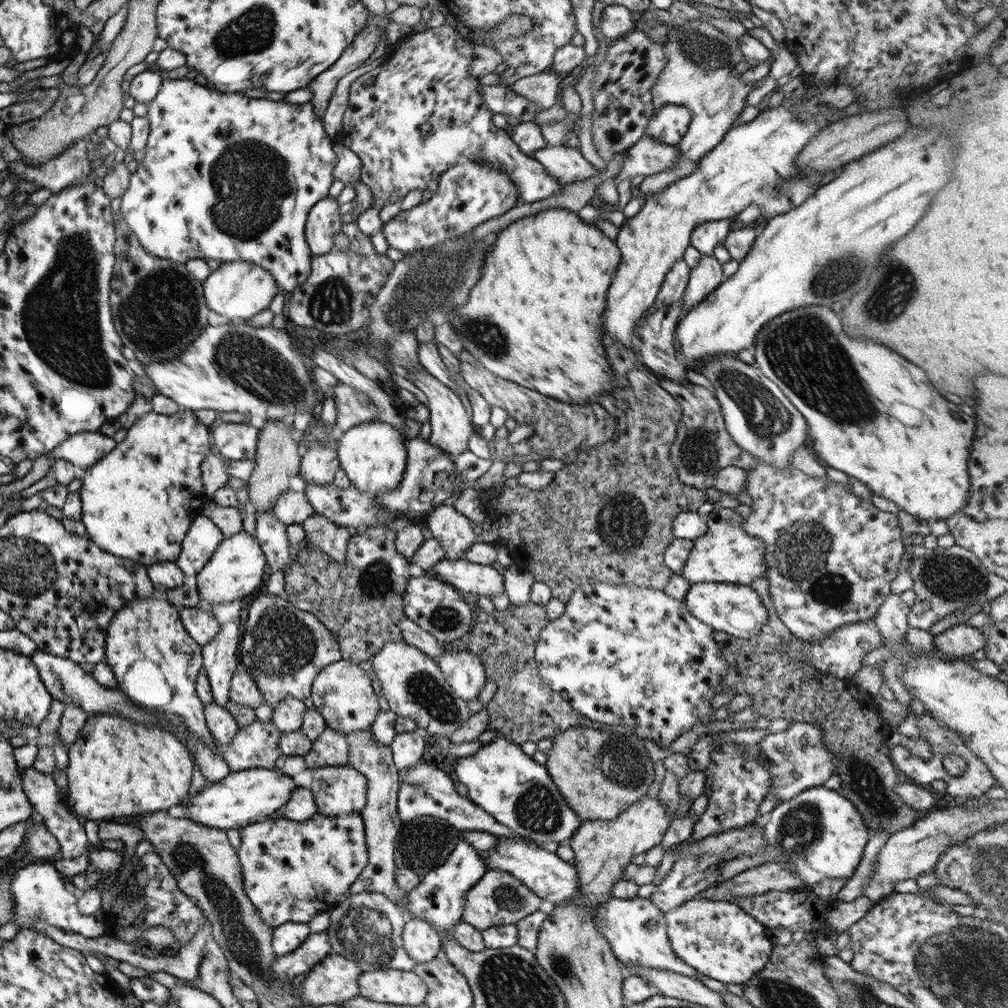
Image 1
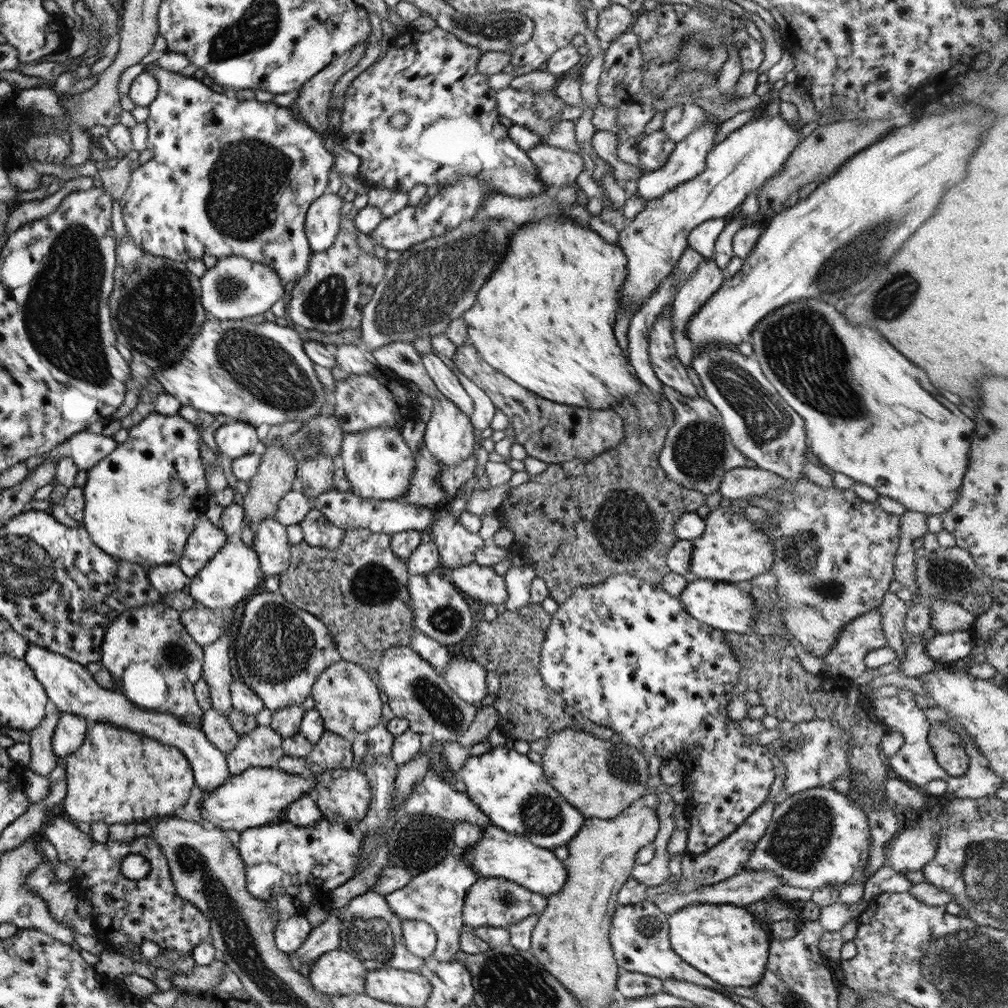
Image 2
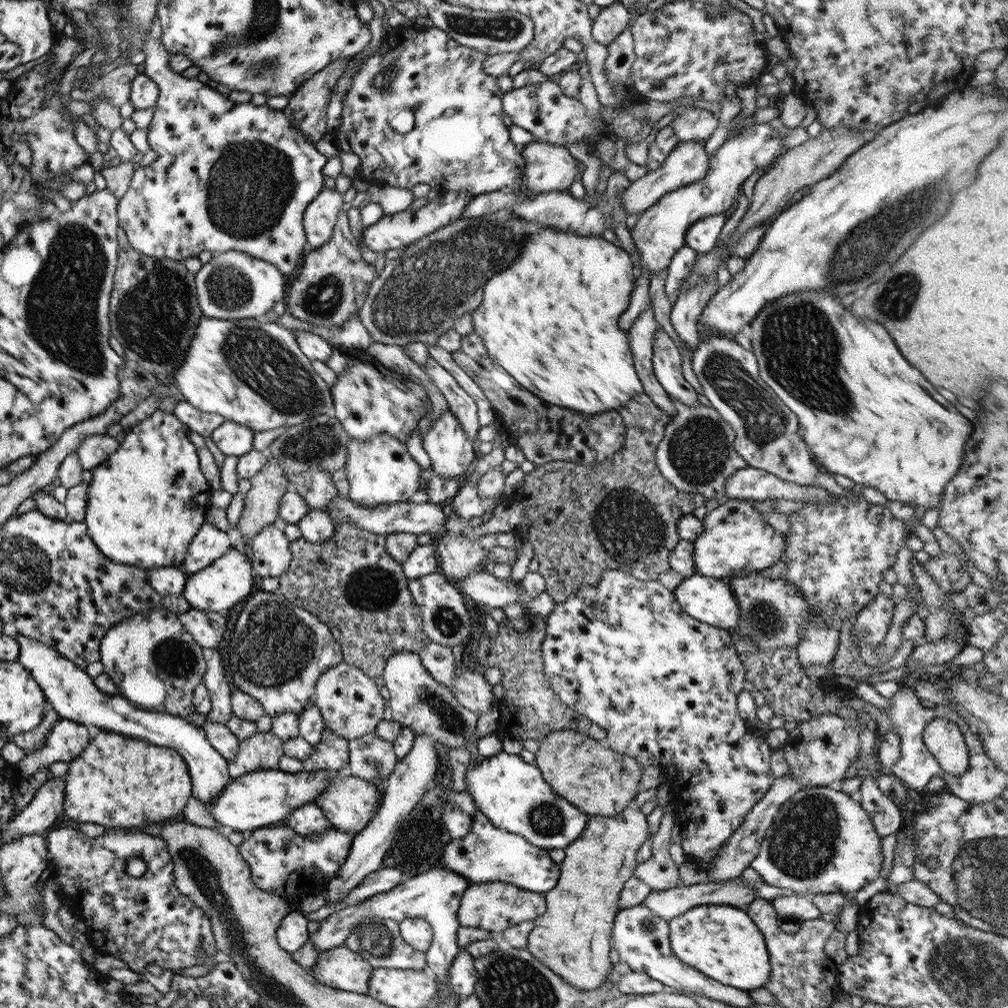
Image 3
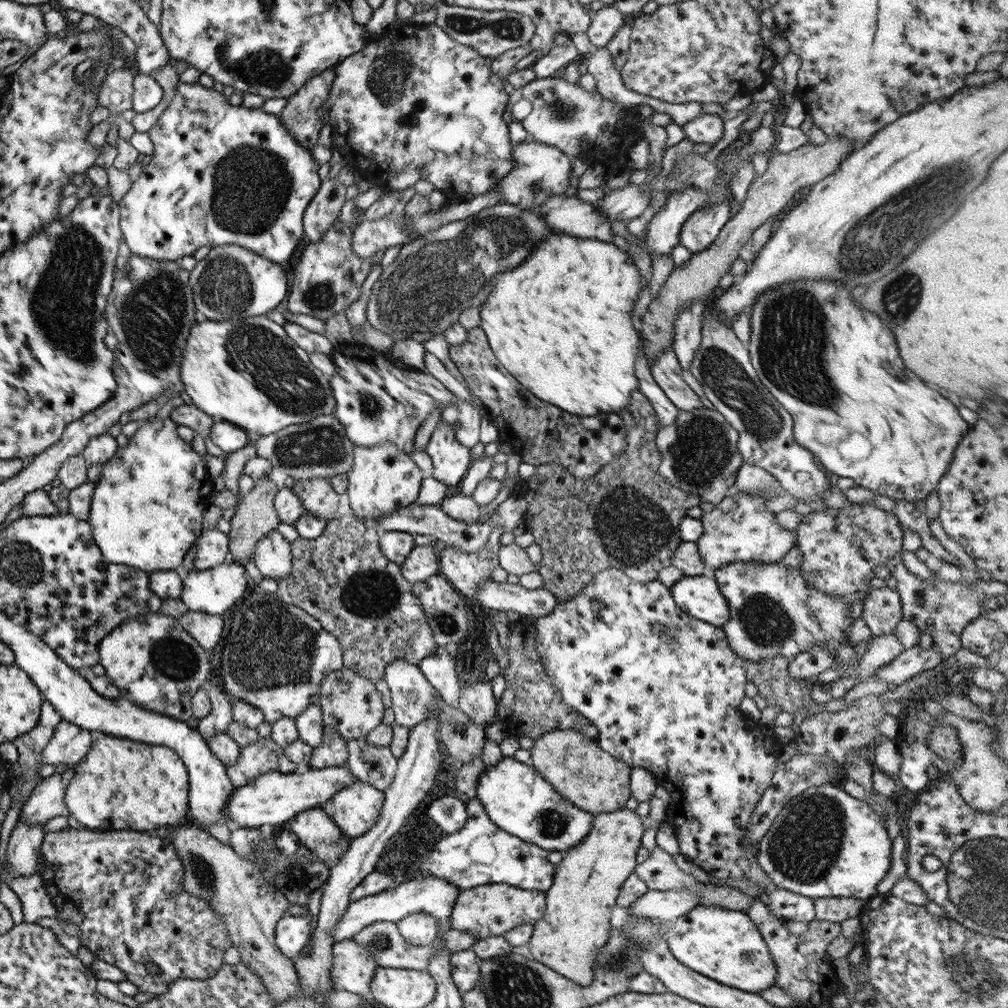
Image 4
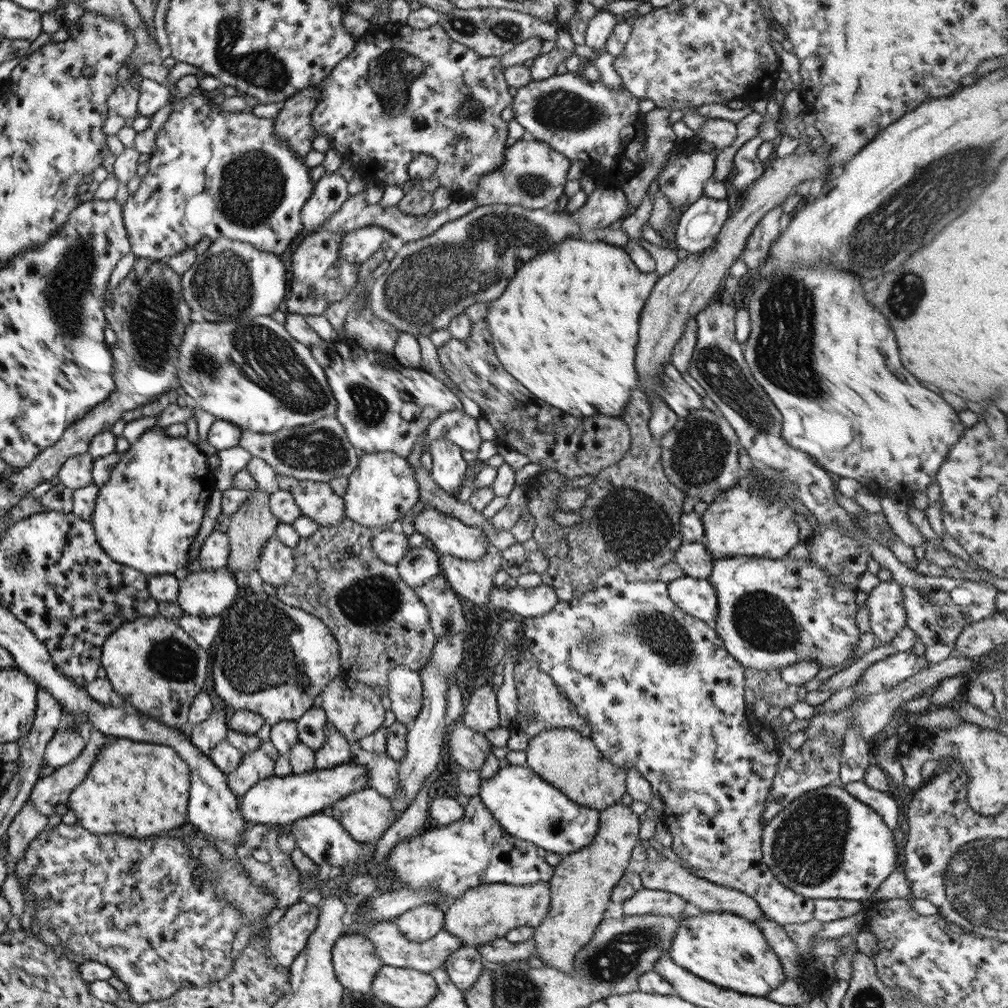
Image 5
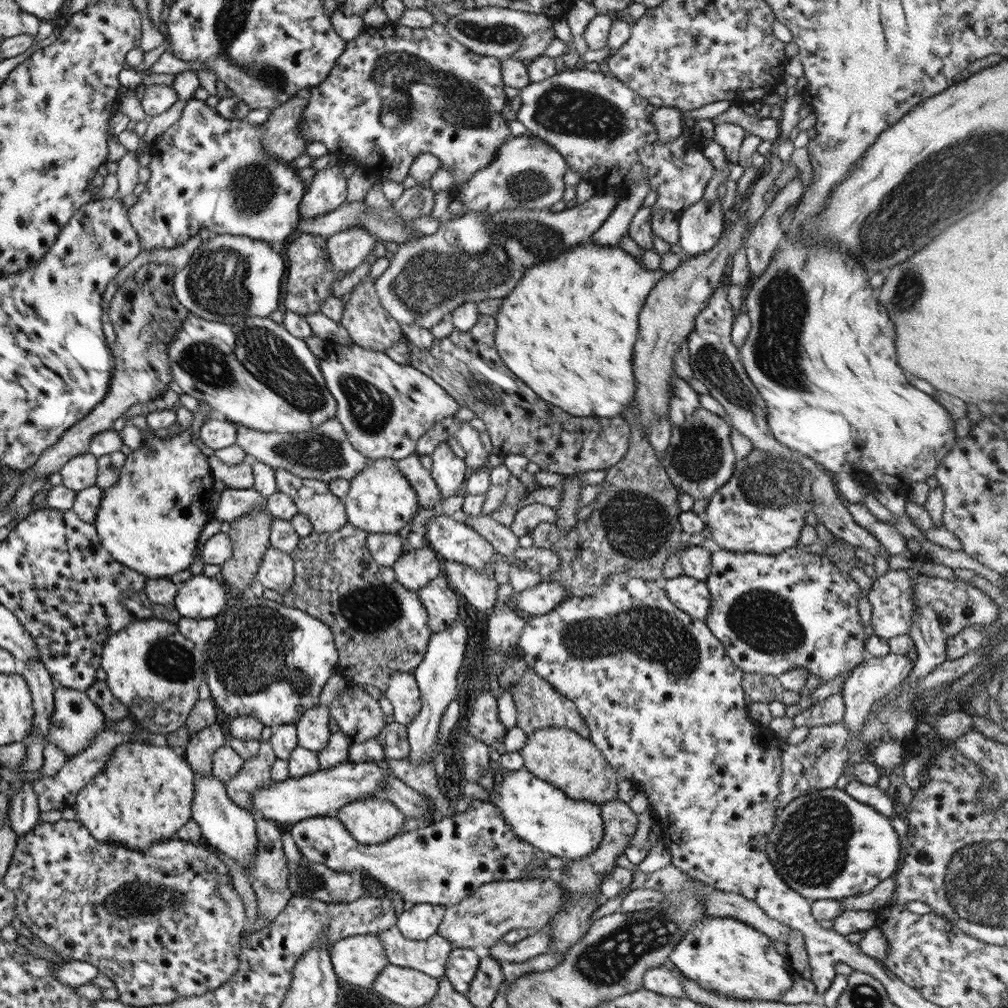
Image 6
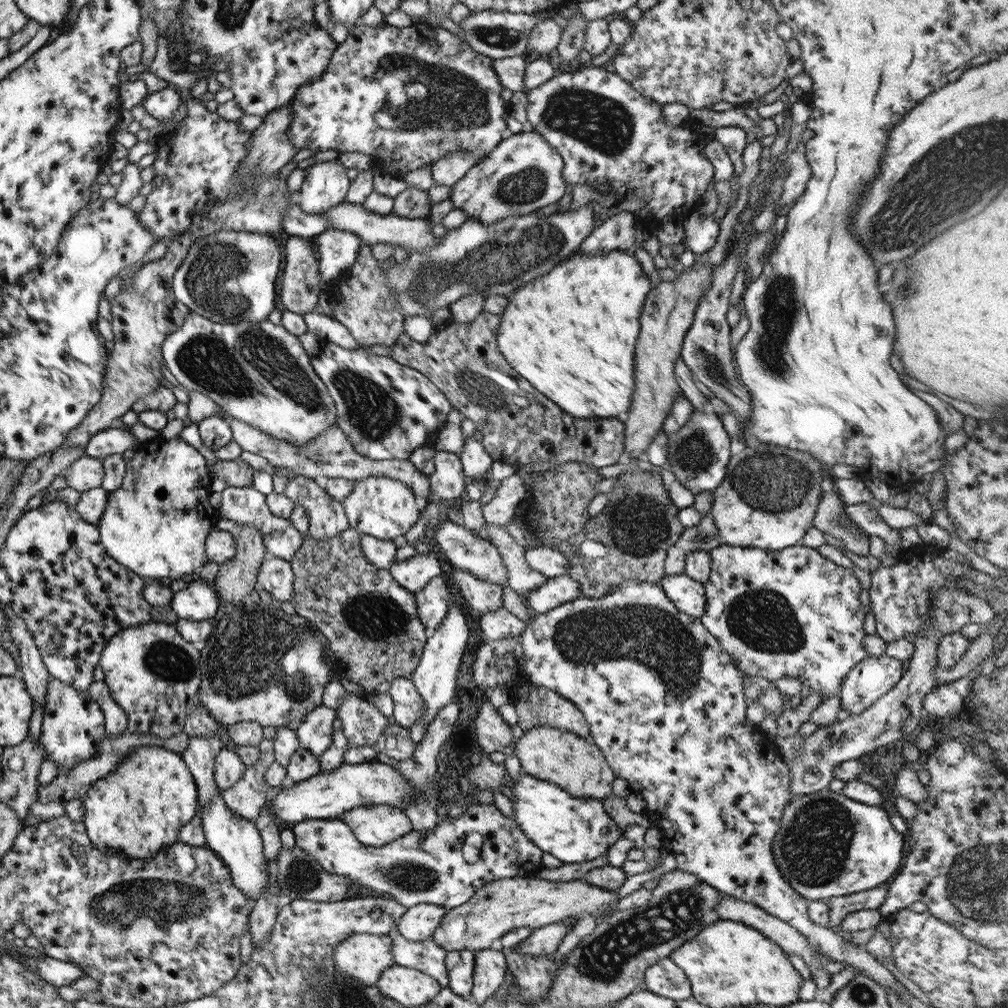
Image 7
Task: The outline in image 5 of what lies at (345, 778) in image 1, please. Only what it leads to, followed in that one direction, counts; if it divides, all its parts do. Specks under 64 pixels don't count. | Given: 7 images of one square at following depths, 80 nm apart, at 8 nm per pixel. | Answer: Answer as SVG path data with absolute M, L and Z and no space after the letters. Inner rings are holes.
M367 786L324 810L357 842L378 840L394 822L390 800Z

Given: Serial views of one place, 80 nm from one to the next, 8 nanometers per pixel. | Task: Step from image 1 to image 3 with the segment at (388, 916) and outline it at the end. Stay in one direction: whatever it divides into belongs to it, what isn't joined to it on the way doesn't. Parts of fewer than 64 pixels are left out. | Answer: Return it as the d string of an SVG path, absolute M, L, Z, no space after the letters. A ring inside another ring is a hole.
M367 913L362 922L349 931L349 937L345 939L343 946L359 954L373 969L397 968L398 970L419 971L426 968L424 954L410 948L399 935L398 923L388 918L368 916Z

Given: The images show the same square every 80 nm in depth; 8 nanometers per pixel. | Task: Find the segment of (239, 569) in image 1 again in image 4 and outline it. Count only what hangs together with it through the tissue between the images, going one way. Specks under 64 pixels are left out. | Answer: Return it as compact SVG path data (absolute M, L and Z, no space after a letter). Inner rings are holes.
M227 553L224 561L217 566L207 570L191 570L183 578L183 586L178 600L181 601L189 611L219 615L223 614L227 608L233 606L236 600L242 599L248 585L245 579L243 564L239 564Z

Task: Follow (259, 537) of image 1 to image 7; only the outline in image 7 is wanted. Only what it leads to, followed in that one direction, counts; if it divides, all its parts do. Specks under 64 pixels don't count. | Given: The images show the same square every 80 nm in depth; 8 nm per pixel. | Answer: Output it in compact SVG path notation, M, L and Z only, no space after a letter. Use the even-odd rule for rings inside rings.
M272 554L265 556L256 576L256 583L259 583L262 590L269 593L271 599L277 602L289 602L293 596L293 580L290 562Z

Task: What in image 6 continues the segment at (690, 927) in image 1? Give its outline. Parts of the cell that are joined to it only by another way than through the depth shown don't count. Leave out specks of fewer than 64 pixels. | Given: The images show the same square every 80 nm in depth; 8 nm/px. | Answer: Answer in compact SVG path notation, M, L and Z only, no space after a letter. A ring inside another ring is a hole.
M707 916L701 918L671 950L667 962L675 966L677 971L683 974L683 977L696 982L701 989L729 999L778 1002L781 995L793 984L791 976L794 972L774 943L767 936L761 934L761 931L729 917Z

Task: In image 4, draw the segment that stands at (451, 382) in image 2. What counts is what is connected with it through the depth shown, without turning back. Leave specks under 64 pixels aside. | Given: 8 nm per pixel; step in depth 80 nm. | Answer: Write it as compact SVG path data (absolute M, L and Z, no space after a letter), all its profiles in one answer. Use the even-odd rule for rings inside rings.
M454 396L454 402L440 412L440 420L453 426L454 437L458 442L471 449L479 440L480 414L467 400Z

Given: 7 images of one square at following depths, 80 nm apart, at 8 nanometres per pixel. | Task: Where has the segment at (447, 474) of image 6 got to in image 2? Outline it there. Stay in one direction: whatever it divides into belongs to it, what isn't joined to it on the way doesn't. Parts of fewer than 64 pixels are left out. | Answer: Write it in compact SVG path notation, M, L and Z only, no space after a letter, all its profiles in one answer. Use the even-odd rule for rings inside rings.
M436 390L436 396L431 396L433 411L425 425L422 437L423 444L427 451L431 452L431 457L441 465L449 467L455 465L469 457L473 452L475 444L475 434L470 423L470 417L463 414L450 400L447 400Z

